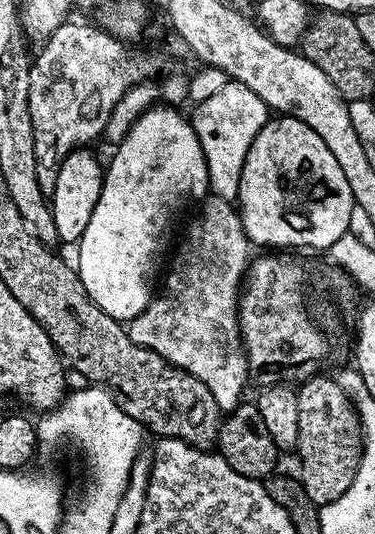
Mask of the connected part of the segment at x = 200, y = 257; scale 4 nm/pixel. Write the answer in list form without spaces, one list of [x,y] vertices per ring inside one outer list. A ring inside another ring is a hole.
[[[210,195],[201,202],[198,214],[190,221],[190,226],[186,229],[186,238],[182,241],[182,246],[178,249],[178,254],[174,257],[174,262],[170,265],[170,270],[166,273],[166,282],[161,282],[160,288],[157,290],[156,296],[151,300],[150,306],[148,306],[143,313],[134,317],[128,323],[128,332],[132,343],[137,345],[143,345],[148,347],[152,351],[156,351],[156,355],[168,362],[169,365],[173,365],[175,369],[183,369],[188,375],[192,375],[196,379],[200,379],[200,383],[204,383],[204,387],[208,387],[208,391],[212,391],[212,396],[216,398],[216,403],[224,411],[233,411],[243,404],[244,397],[242,392],[246,389],[246,380],[251,380],[252,370],[250,365],[246,362],[246,351],[242,347],[242,335],[238,327],[238,298],[240,296],[240,290],[244,284],[244,278],[246,271],[250,267],[252,260],[252,243],[247,239],[246,232],[242,226],[241,212],[231,202],[220,199],[219,197]]]

